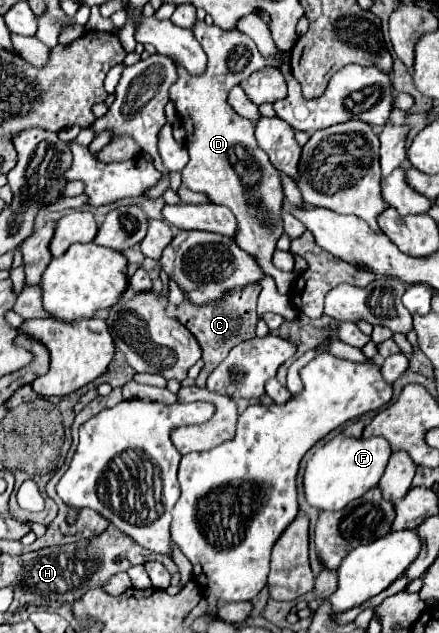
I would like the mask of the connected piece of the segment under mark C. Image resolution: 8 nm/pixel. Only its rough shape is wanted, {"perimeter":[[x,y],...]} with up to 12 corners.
{"perimeter":[[261,284],[225,292],[175,318],[199,340],[203,370],[195,384],[255,336]]}

